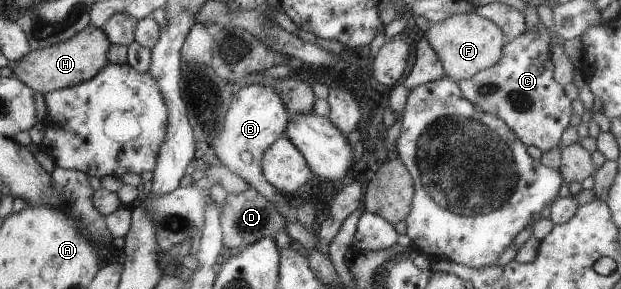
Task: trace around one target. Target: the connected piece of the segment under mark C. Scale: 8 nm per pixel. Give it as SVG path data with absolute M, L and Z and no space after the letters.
M540 21L535 28L527 28L522 35L506 43L502 48L500 59L493 66L475 73L472 77L457 80L466 99L483 112L502 118L516 132L524 145L535 145L542 152L560 148L562 134L569 126L572 117L571 101L564 94L564 86L555 80L555 67L548 45L549 31Z

